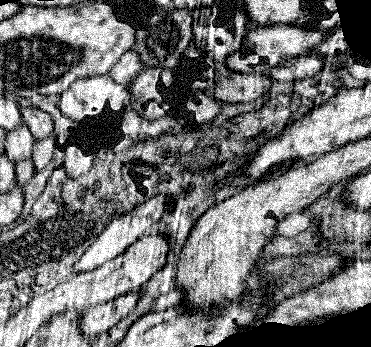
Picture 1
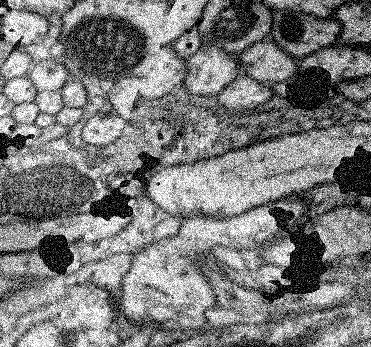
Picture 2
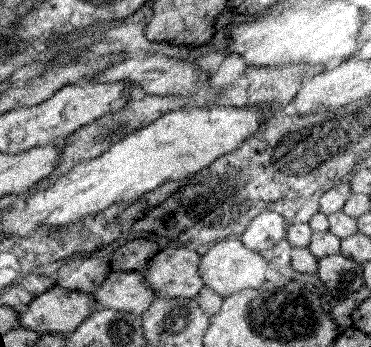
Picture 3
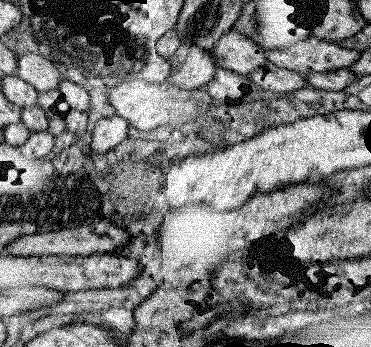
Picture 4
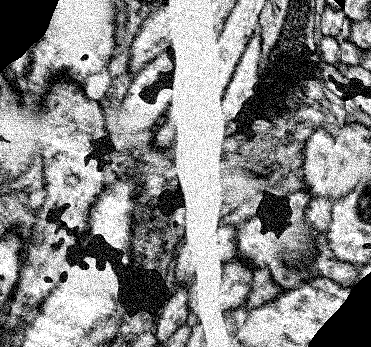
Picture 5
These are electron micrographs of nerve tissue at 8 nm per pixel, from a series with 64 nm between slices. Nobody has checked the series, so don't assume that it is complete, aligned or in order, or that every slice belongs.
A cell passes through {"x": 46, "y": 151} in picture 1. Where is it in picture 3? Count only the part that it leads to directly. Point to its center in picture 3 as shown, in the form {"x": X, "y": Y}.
{"x": 298, "y": 234}

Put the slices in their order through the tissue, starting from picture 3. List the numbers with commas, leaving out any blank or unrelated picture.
3, 2, 4, 5, 1

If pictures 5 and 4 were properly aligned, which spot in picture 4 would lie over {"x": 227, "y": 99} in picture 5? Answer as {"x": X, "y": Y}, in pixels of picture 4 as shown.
{"x": 102, "y": 250}

